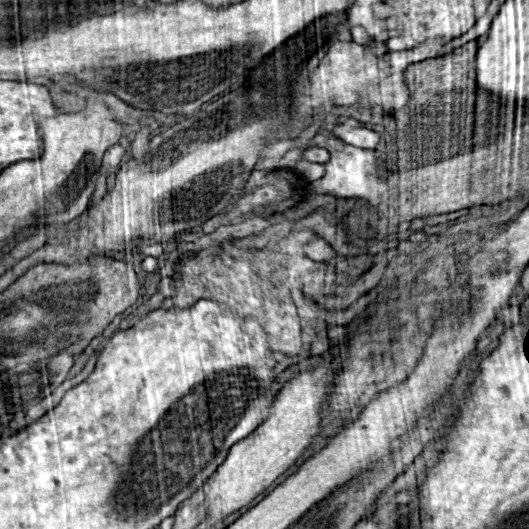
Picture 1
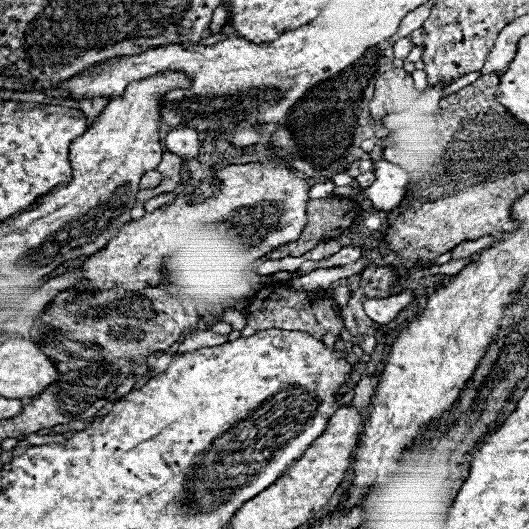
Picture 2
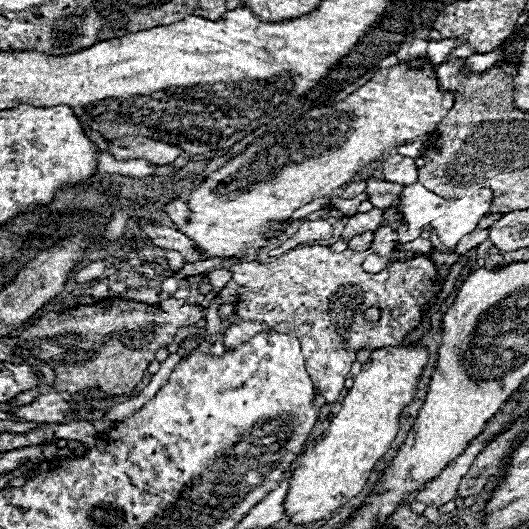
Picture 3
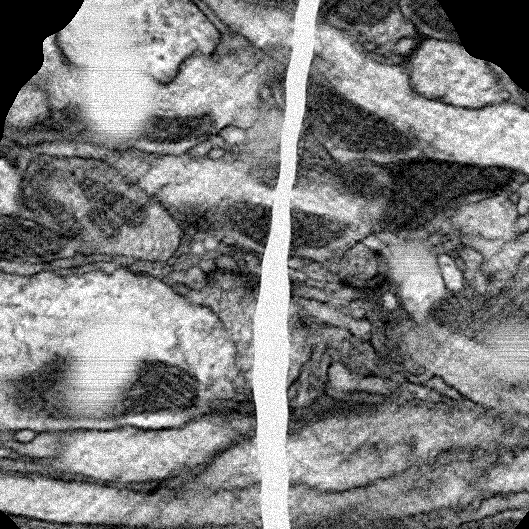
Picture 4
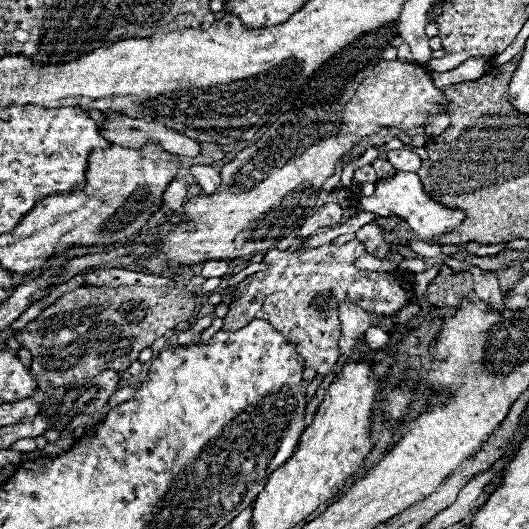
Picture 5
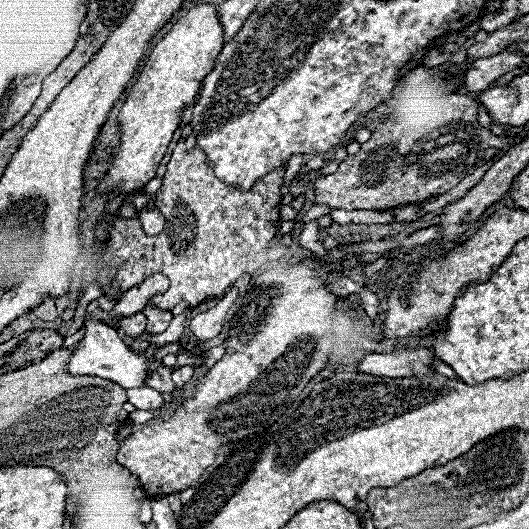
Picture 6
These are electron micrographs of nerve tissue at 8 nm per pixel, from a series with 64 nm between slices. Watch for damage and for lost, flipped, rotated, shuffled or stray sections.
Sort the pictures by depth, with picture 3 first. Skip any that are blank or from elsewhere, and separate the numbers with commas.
3, 6, 5, 1, 4, 2

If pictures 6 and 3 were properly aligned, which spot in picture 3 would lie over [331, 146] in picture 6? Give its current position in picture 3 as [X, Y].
[181, 357]

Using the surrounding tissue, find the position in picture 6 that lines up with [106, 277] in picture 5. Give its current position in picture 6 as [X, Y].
[413, 214]

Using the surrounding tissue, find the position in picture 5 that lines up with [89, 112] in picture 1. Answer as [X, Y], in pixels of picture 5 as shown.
[138, 142]

